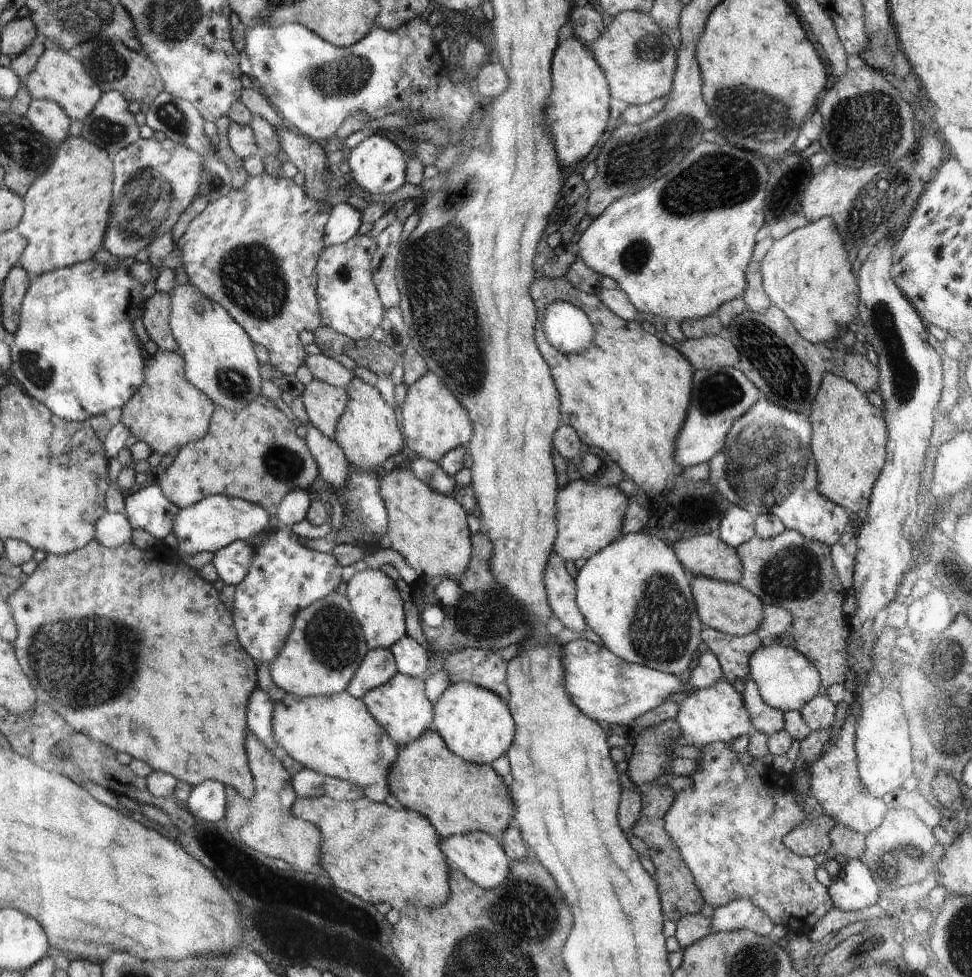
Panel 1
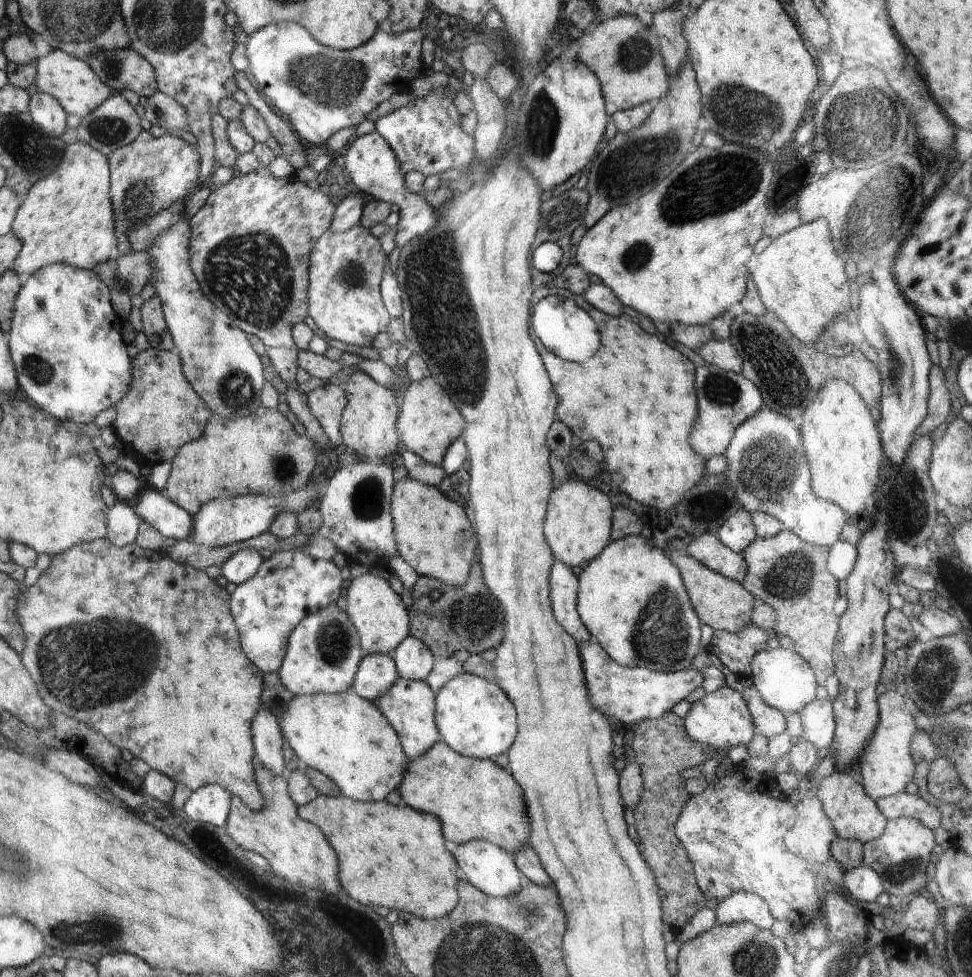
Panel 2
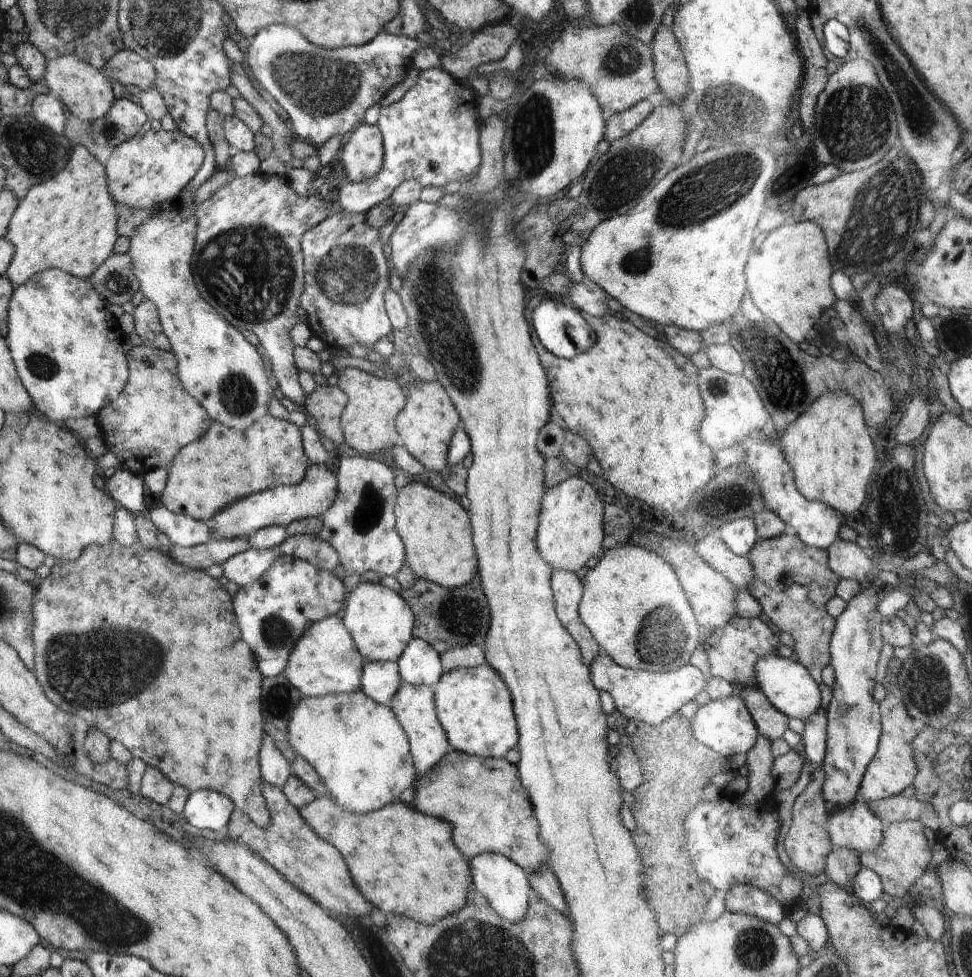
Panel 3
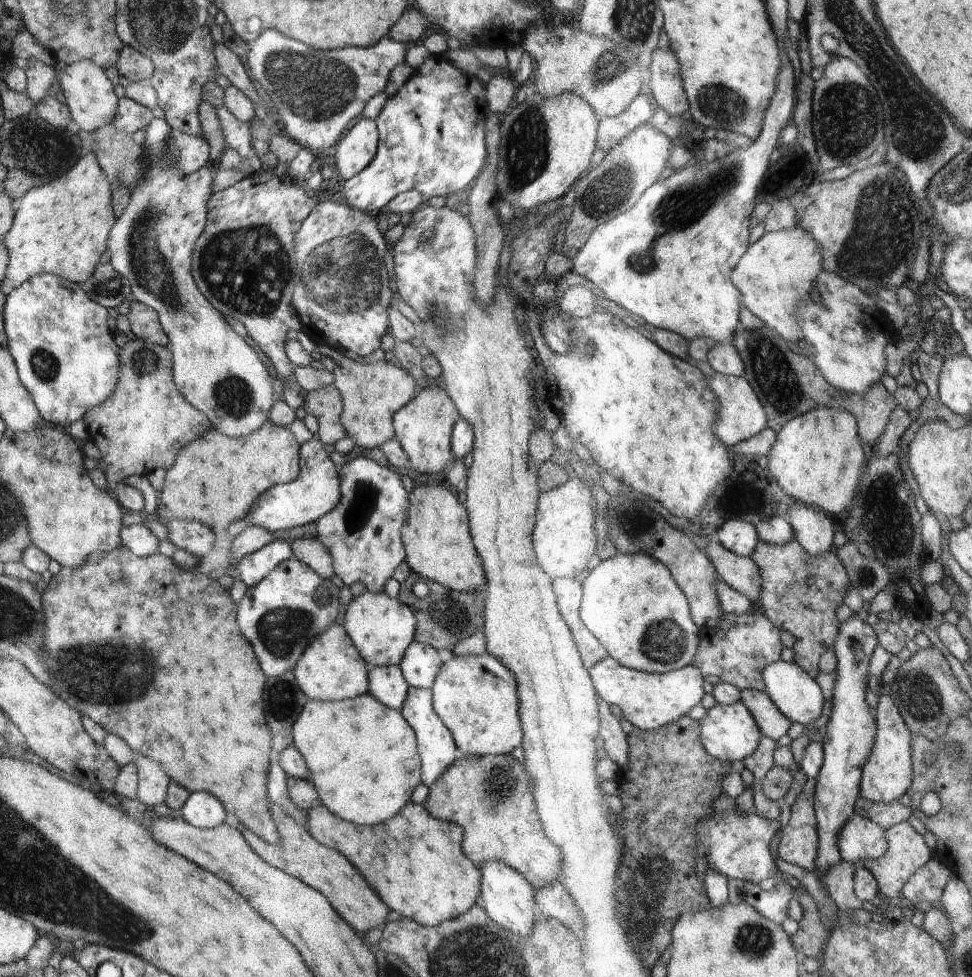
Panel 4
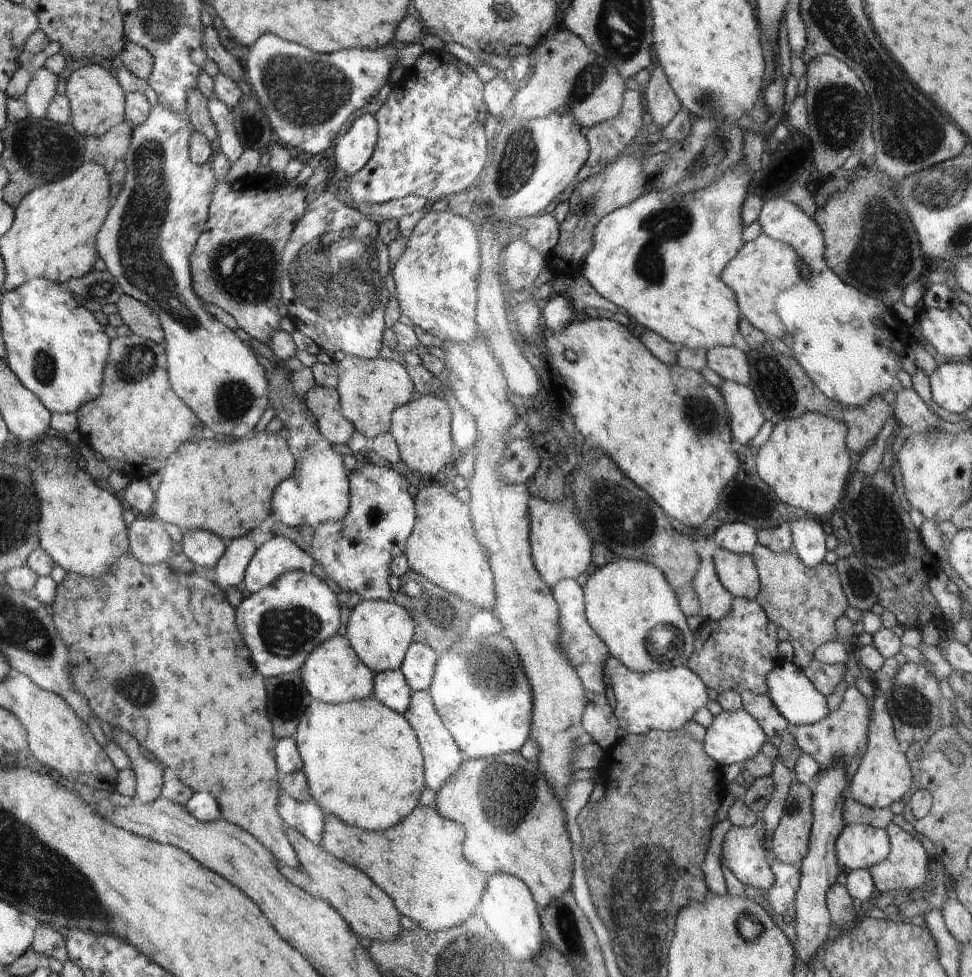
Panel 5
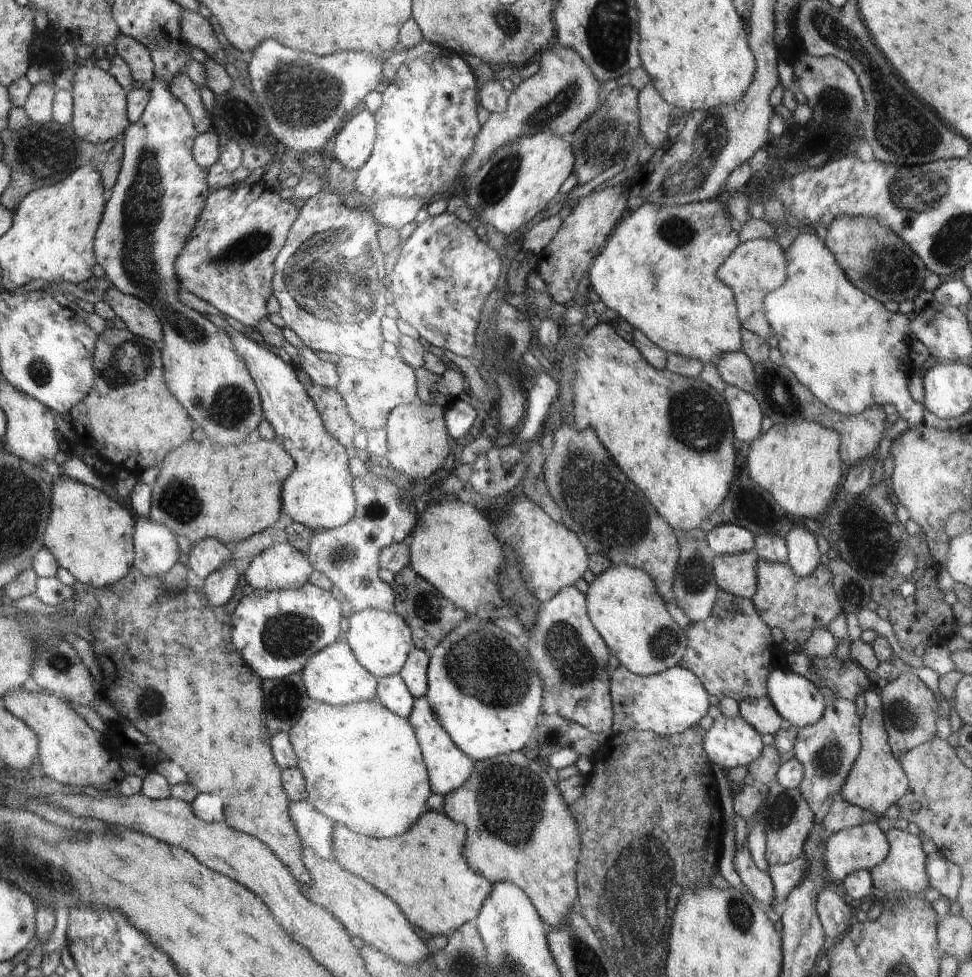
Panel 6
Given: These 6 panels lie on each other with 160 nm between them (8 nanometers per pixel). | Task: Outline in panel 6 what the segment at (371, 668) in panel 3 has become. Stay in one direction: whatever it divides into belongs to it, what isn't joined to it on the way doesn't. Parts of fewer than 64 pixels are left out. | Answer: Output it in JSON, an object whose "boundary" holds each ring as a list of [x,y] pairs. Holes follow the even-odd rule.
{"boundary":[[[399,674],[378,678],[377,702],[398,716],[409,718],[414,699]]]}

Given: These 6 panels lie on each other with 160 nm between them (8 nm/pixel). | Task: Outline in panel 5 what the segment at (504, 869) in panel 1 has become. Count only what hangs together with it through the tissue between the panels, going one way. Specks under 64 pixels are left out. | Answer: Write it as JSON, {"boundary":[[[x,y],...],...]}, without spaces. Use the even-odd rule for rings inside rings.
{"boundary":[[[490,874],[487,876],[486,890],[482,893],[480,912],[488,925],[488,928],[498,936],[498,940],[510,950],[510,954],[521,961],[528,960],[528,954],[538,954],[542,948],[542,936],[540,908],[533,899],[530,889],[516,875]]]}

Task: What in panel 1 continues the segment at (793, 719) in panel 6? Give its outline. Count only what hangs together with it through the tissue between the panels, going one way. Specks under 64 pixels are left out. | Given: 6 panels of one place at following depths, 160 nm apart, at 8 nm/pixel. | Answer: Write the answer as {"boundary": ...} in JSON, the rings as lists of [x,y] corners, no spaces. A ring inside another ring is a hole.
{"boundary":[[[778,641],[772,646],[760,646],[749,661],[750,678],[757,685],[762,701],[771,708],[786,711],[802,711],[812,698],[823,691],[818,670],[795,648],[780,646]]]}

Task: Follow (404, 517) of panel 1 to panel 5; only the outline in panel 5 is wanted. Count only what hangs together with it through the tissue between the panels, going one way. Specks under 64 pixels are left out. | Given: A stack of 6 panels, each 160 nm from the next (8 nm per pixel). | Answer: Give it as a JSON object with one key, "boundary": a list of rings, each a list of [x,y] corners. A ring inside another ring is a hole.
{"boundary":[[[440,488],[438,498],[430,494],[428,500],[416,502],[415,513],[415,525],[404,550],[410,570],[426,576],[430,582],[462,600],[490,608],[494,600],[494,582],[488,560],[472,536],[468,505],[456,498],[451,488]]]}

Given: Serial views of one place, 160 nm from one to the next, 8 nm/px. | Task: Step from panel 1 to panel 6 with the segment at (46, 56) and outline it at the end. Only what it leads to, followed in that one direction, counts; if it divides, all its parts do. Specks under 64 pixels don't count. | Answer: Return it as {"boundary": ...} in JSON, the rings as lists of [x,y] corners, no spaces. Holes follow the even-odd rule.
{"boundary":[[[93,64],[79,66],[73,76],[71,90],[73,96],[73,115],[71,126],[81,143],[103,143],[122,135],[130,126],[126,118],[126,92],[116,82],[115,76],[100,70]]]}

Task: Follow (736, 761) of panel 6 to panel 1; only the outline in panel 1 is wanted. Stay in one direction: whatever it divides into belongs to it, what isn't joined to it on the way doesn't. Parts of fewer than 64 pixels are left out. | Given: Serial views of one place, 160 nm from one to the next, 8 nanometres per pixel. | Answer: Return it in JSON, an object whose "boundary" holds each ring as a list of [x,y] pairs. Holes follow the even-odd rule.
{"boundary":[[[724,679],[716,682],[710,688],[698,689],[690,694],[680,704],[680,710],[678,710],[678,716],[675,720],[681,729],[681,740],[685,744],[701,750],[708,744],[716,742],[730,745],[736,738],[749,734],[749,731],[753,730],[743,697],[732,684]]]}

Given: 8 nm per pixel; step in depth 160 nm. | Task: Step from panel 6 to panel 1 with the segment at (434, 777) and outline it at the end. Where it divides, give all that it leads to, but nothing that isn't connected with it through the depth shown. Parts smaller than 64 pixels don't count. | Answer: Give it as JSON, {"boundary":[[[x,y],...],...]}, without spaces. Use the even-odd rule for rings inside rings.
{"boundary":[[[397,673],[390,682],[383,687],[374,688],[361,700],[380,724],[388,731],[388,734],[397,747],[410,744],[418,736],[422,736],[426,730],[430,730],[433,724],[433,704],[426,698],[425,686],[420,677],[410,677]]]}

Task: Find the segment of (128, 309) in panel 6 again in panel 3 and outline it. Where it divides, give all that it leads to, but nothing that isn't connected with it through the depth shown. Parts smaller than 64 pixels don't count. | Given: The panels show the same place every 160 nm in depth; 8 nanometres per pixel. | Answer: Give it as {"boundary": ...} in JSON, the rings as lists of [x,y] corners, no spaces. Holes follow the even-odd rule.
{"boundary":[[[142,300],[132,313],[136,334],[142,343],[149,348],[172,351],[171,342],[163,332],[156,305],[150,300]]]}

